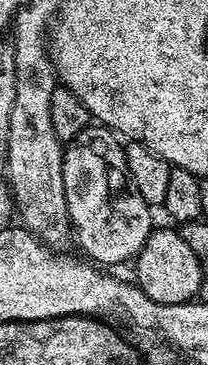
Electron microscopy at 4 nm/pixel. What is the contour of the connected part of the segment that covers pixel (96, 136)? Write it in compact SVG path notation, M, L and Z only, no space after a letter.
M90 124L87 129L81 130L71 139L64 147L63 153L65 156L63 188L69 209L69 221L72 233L74 235L77 233L78 244L85 249L84 257L105 268L113 268L109 266L117 266L120 262L132 263L143 248L147 236L155 228L155 222L153 222L154 211L143 200L143 196L139 196L127 172L125 146L122 139L108 126Z

